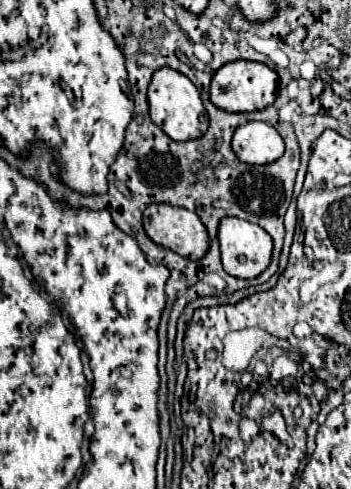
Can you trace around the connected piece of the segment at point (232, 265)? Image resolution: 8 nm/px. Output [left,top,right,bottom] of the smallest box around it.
[218,217,272,279]

